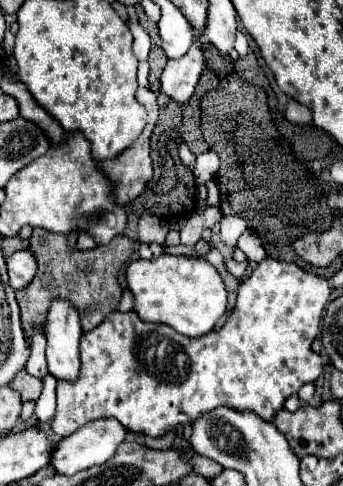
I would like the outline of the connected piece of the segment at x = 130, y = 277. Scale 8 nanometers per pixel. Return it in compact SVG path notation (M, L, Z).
M161 254L155 260L137 258L127 266L127 288L135 298L135 312L143 322L161 322L177 332L199 338L211 332L227 306L227 290L219 272L203 258Z

